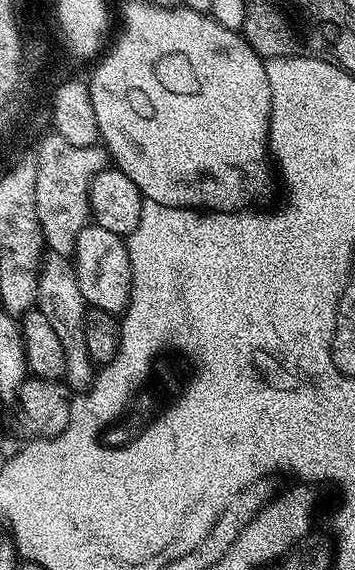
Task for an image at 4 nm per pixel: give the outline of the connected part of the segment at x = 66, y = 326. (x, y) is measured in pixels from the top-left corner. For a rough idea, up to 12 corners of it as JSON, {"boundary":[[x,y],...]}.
{"boundary":[[50,252],[36,308],[63,343],[65,384],[88,389],[87,306],[74,262]]}

